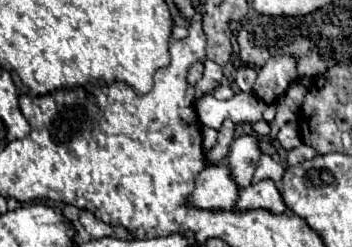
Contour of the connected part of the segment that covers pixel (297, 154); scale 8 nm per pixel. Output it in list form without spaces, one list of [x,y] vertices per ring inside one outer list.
[[[301,144],[301,146],[297,146],[297,148],[293,148],[293,150],[289,152],[287,164],[295,166],[295,164],[299,164],[299,162],[303,162],[303,160],[311,160],[311,158],[315,158],[315,156],[317,156],[317,152],[315,152],[311,146]]]

